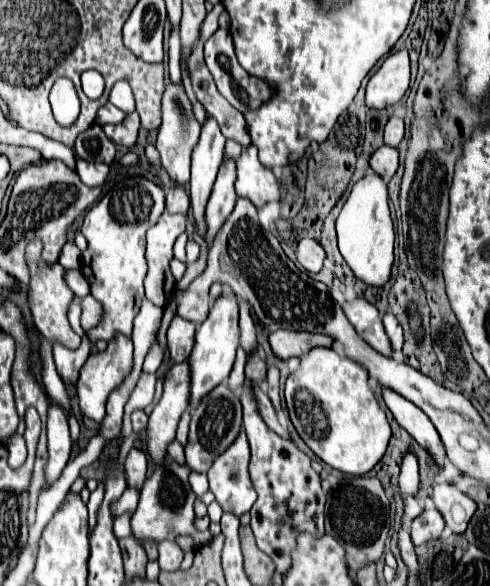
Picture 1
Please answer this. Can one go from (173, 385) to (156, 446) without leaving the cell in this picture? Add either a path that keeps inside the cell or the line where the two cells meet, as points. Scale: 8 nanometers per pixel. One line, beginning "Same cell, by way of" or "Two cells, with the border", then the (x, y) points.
Same cell, by way of (157, 416)

